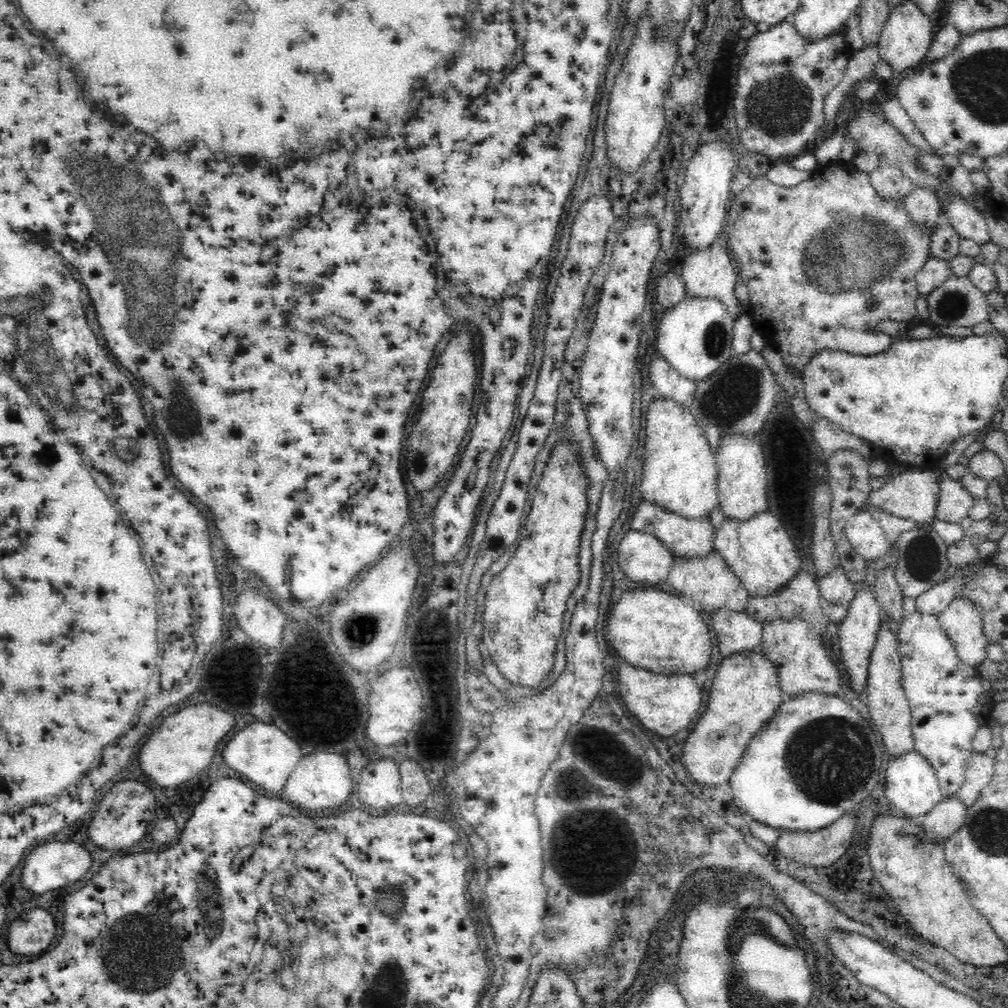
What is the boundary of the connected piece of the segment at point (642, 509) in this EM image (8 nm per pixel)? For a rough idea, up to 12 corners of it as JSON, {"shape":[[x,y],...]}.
{"shape":[[642,498],[631,528],[675,558],[714,550],[710,515],[683,516]]}

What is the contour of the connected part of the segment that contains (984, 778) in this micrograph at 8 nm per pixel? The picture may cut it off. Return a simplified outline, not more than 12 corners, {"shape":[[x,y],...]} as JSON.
{"shape":[[973,753],[957,797],[970,807],[993,776],[993,758]]}

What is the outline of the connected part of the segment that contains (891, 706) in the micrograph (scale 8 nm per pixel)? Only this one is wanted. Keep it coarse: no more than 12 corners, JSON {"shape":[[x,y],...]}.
{"shape":[[881,618],[866,698],[890,756],[914,748],[898,627]]}

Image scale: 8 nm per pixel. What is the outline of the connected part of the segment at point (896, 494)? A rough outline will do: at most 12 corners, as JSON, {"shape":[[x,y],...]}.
{"shape":[[906,466],[865,504],[930,524],[940,494],[932,469]]}

